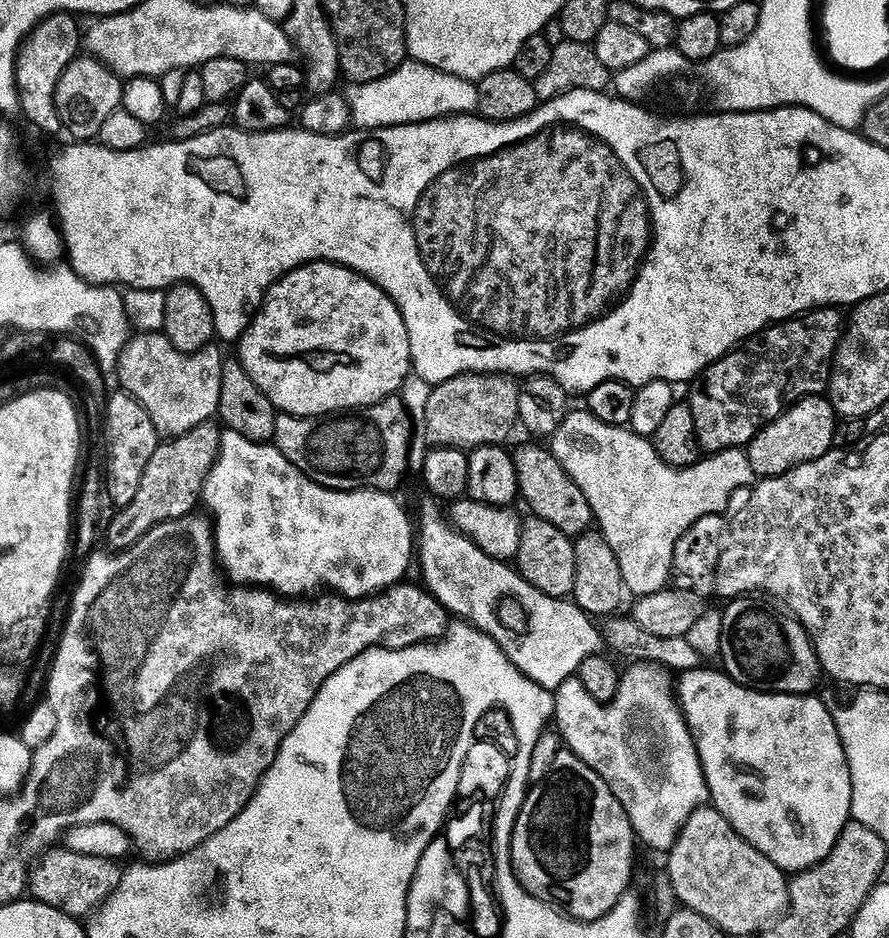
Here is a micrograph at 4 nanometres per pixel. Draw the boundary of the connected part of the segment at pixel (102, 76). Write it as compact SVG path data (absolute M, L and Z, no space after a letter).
M84 54L73 60L62 74L56 91L58 118L65 133L69 132L76 142L92 142L97 139L106 118L121 111L124 103L125 81L111 72L101 60Z

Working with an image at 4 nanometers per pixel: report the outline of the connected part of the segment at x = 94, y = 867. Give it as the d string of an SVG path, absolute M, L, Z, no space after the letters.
M67 846L57 847L55 850L45 852L39 863L31 869L31 899L57 908L59 912L73 918L91 917L100 905L114 894L114 890L120 884L122 875L120 867L115 860L90 858L90 854L74 854Z

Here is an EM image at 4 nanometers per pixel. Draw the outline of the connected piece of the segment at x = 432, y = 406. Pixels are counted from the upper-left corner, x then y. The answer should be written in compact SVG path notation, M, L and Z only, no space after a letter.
M469 374L455 376L446 382L435 385L430 394L430 402L426 402L426 418L422 431L428 435L429 445L432 448L463 448L471 450L490 446L503 445L504 439L520 424L518 414L518 398L521 385L507 374Z

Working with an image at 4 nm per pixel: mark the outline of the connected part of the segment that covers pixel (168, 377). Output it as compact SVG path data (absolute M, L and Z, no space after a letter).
M136 334L129 339L120 356L119 387L129 392L146 410L146 414L150 414L150 422L154 422L161 437L181 436L219 413L225 359L225 353L220 353L216 346L186 354L176 350L164 334Z

